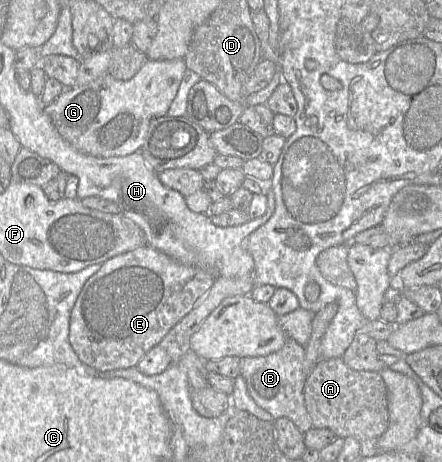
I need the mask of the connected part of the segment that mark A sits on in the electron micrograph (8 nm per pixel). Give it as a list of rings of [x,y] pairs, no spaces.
[[[342,358],[318,361],[306,378],[304,402],[313,428],[329,429],[343,439],[378,439],[388,427],[387,388],[381,374],[355,371]]]

